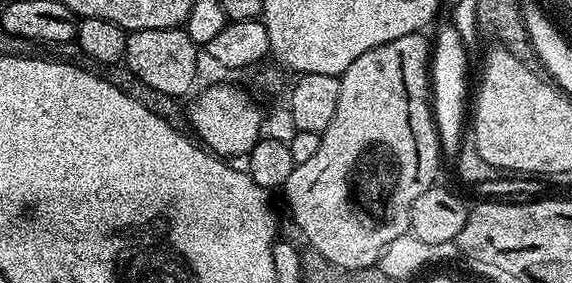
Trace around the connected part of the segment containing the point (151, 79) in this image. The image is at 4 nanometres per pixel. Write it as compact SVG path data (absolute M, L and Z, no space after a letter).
M143 29L128 32L123 63L129 66L130 73L139 82L146 83L151 90L161 95L188 96L194 90L193 82L197 79L197 54L197 44L191 41L191 37L187 37L183 29Z

